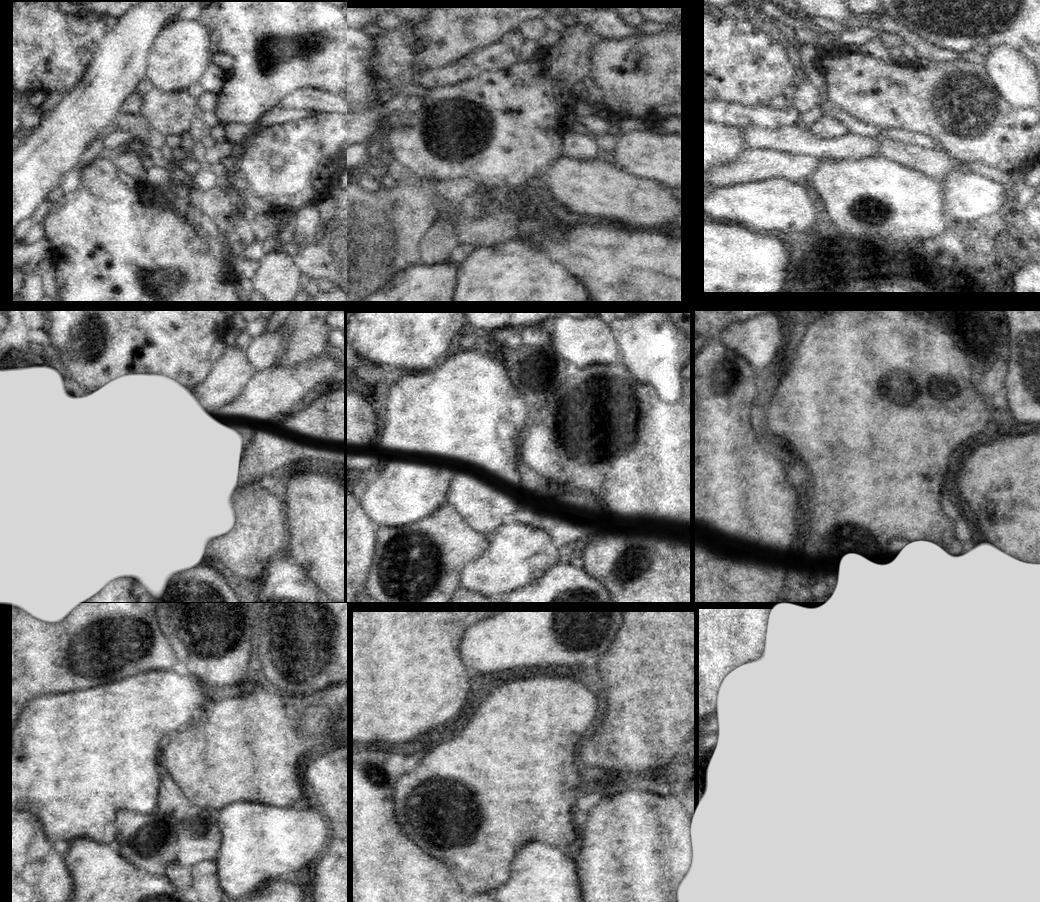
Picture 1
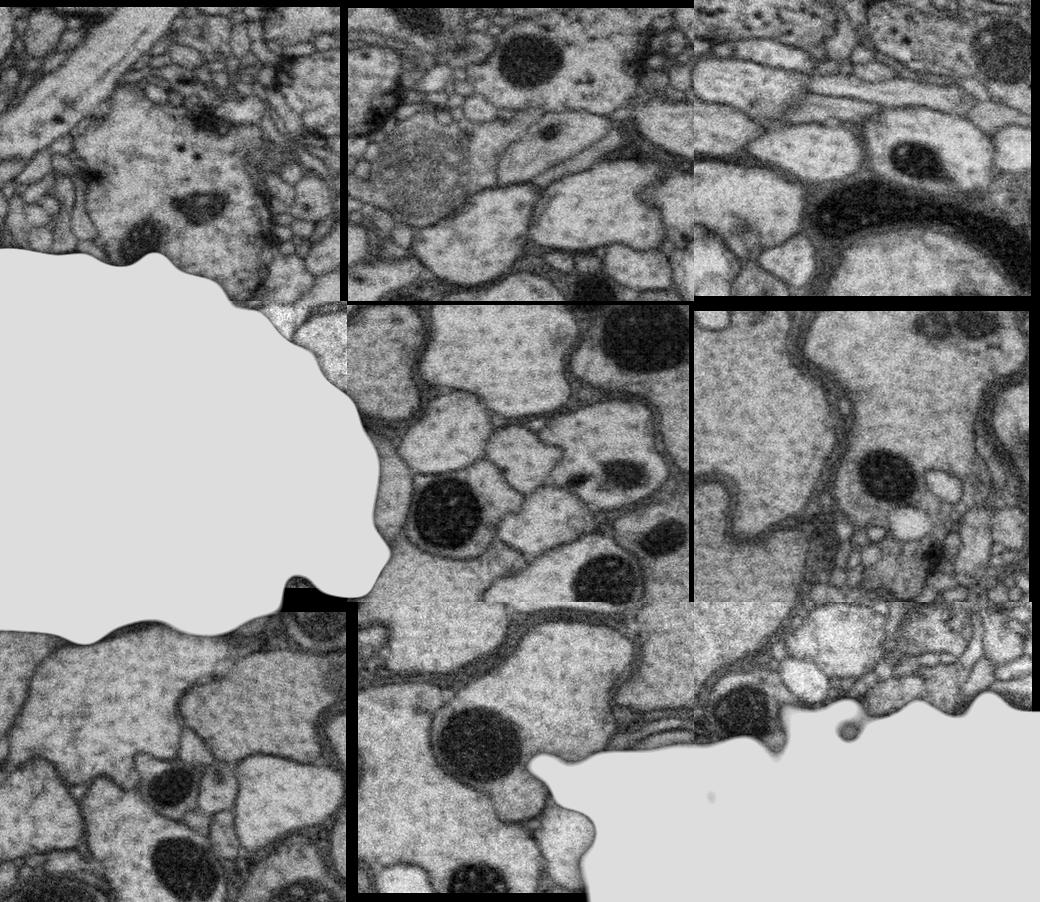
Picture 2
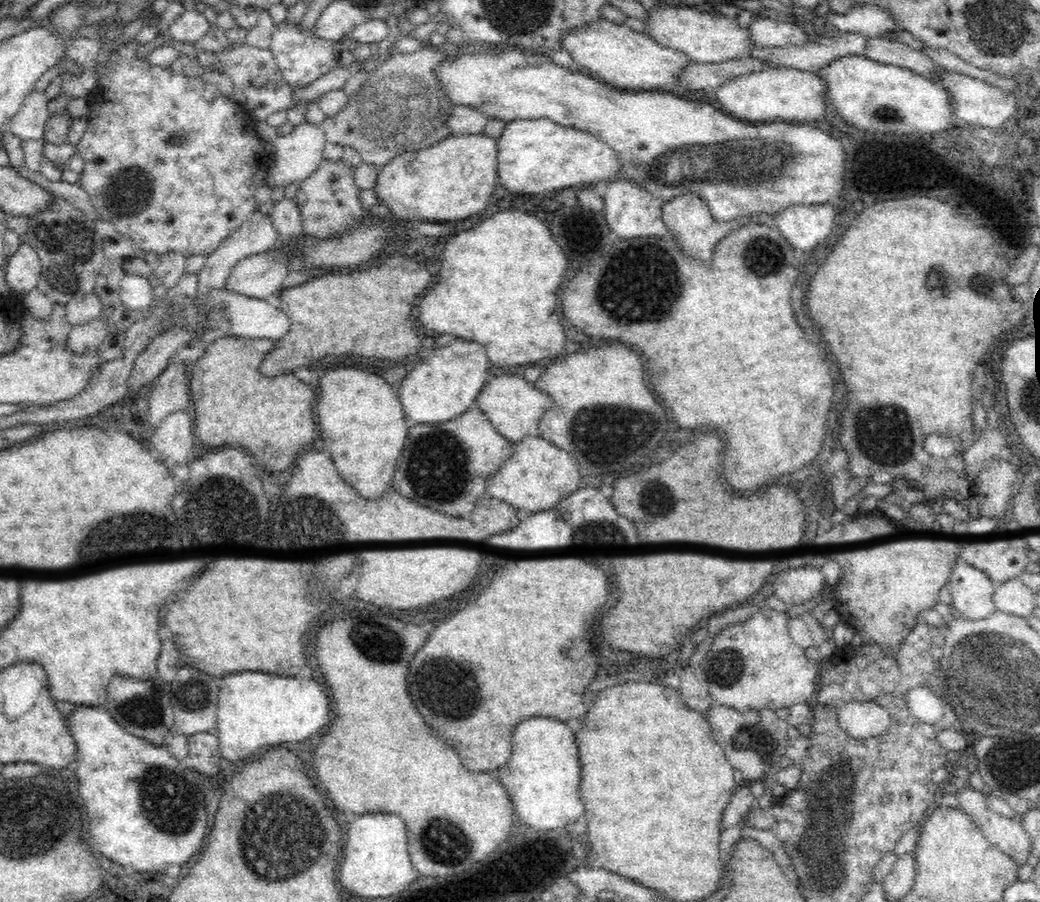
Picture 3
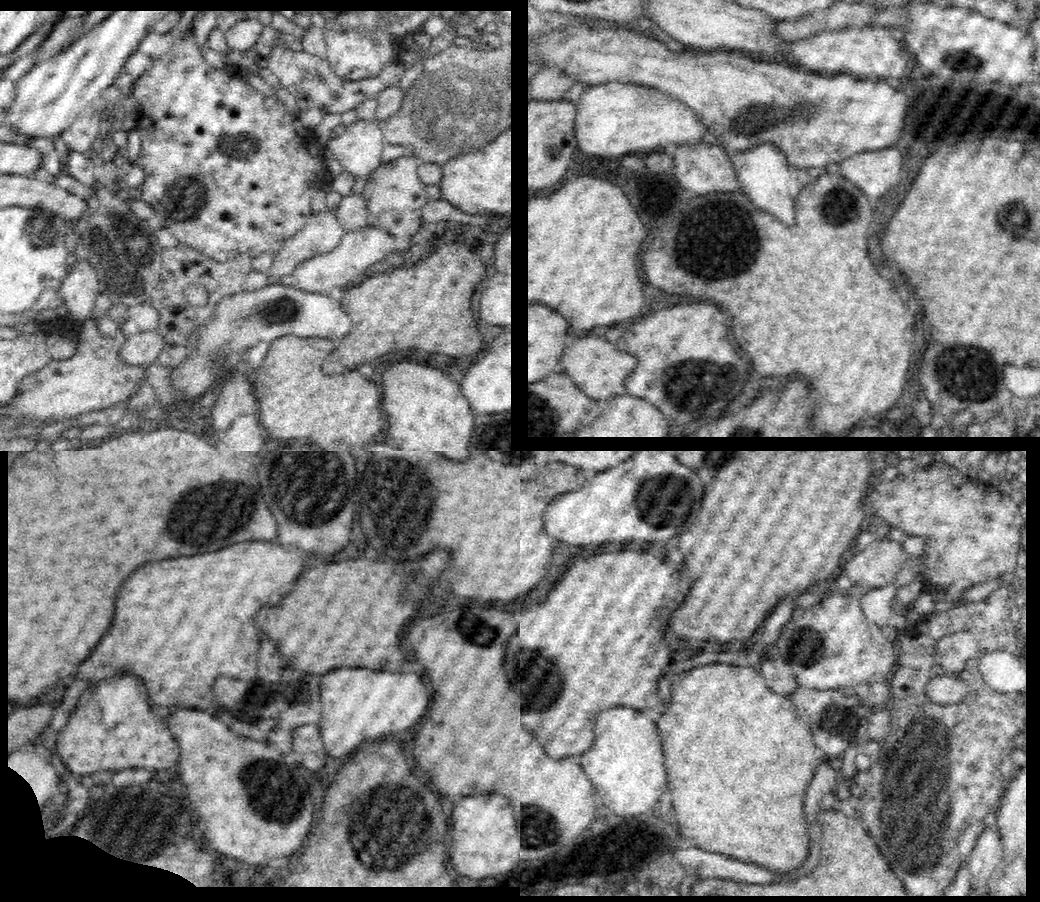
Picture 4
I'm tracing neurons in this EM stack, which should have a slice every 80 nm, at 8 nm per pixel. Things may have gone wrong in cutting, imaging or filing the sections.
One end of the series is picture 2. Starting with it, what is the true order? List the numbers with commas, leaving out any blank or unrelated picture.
2, 1, 4, 3

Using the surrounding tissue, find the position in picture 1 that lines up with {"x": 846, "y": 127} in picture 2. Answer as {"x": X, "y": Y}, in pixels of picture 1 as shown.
{"x": 810, "y": 184}

